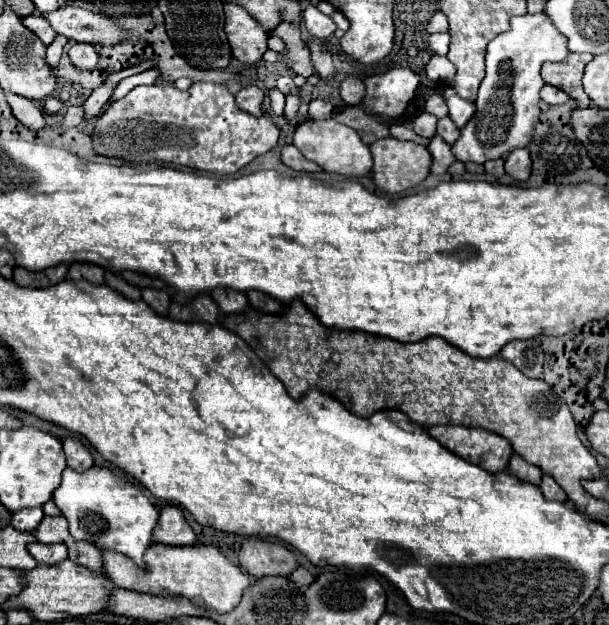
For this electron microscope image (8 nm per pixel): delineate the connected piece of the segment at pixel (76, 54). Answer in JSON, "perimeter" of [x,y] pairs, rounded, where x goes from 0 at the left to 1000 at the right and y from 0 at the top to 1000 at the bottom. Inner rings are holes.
{"perimeter":[[[128,67],[128,70],[115,74],[112,86],[115,86],[118,102],[128,106],[128,109],[135,109],[135,112],[151,112],[161,102],[161,83],[158,83],[158,77],[151,70]]]}

